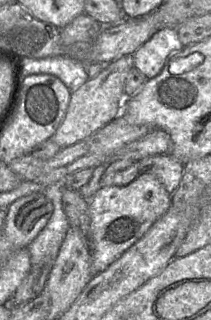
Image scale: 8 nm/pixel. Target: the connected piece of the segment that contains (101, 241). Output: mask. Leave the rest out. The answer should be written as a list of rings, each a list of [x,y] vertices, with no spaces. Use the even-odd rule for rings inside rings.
[[[142,173],[125,186],[101,187],[88,205],[91,219],[89,231],[91,265],[94,274],[97,274],[115,262],[168,212],[172,205],[172,195],[157,177]]]

